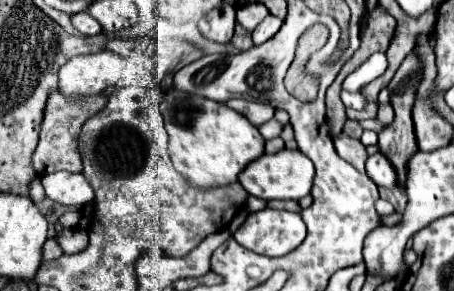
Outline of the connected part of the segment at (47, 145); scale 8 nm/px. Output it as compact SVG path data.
M58 91L50 95L50 101L46 103L46 113L42 121L42 131L40 131L40 141L38 147L32 155L34 169L38 175L48 175L54 171L70 171L70 173L82 173L82 157L78 151L78 135L88 117L92 117L96 111L102 109L106 103L106 97L94 95L94 97L84 97L76 103L68 103L62 99Z

